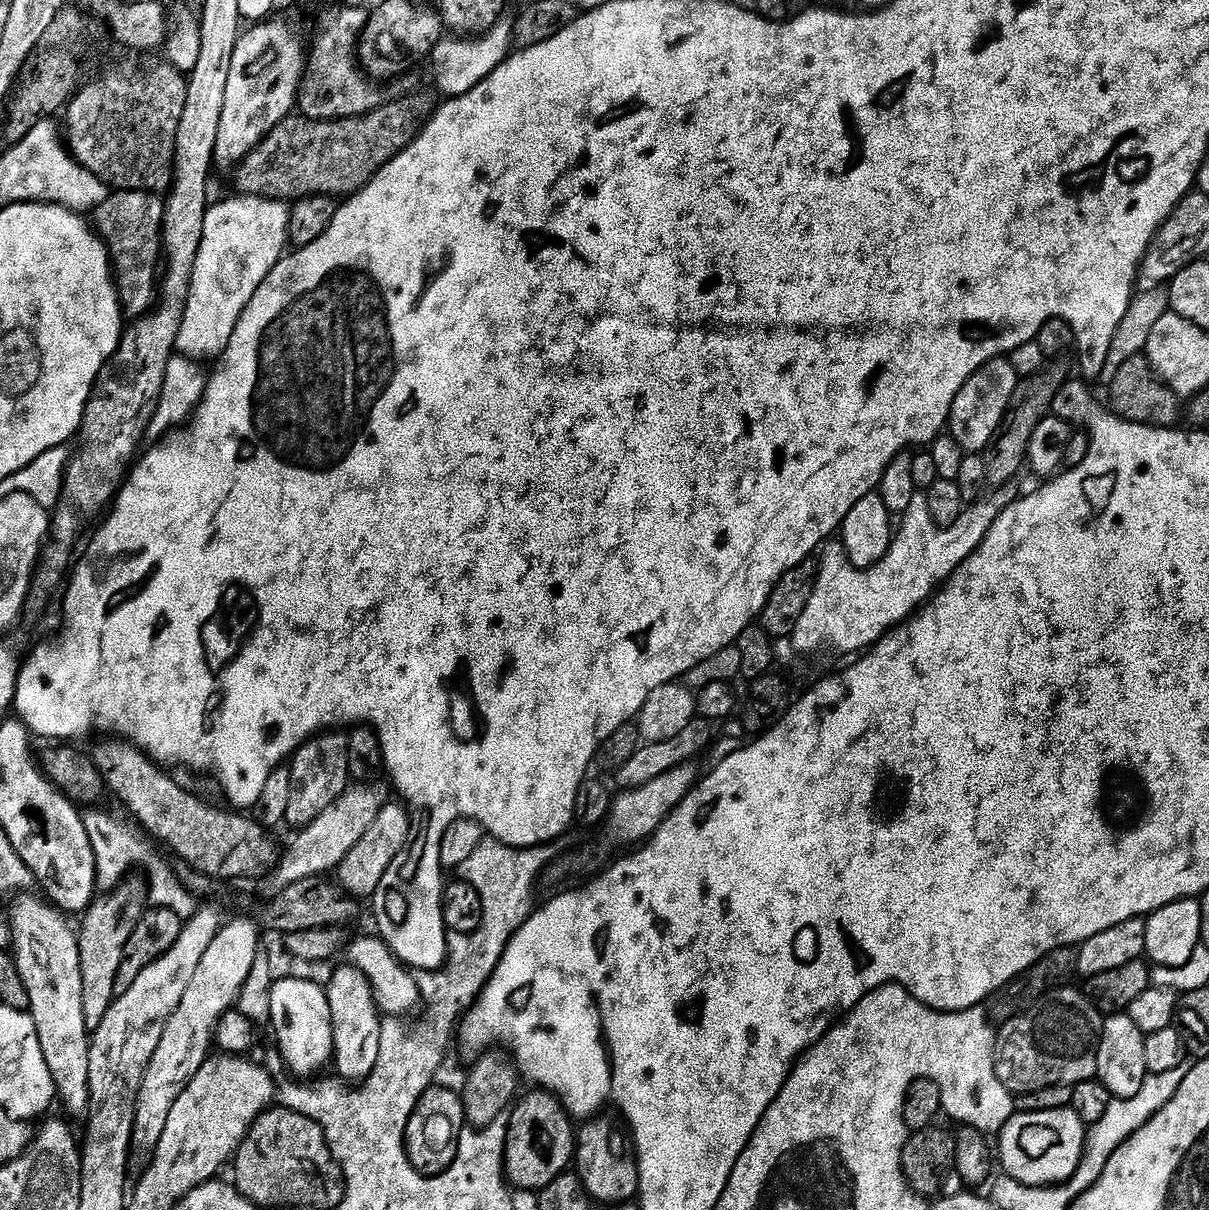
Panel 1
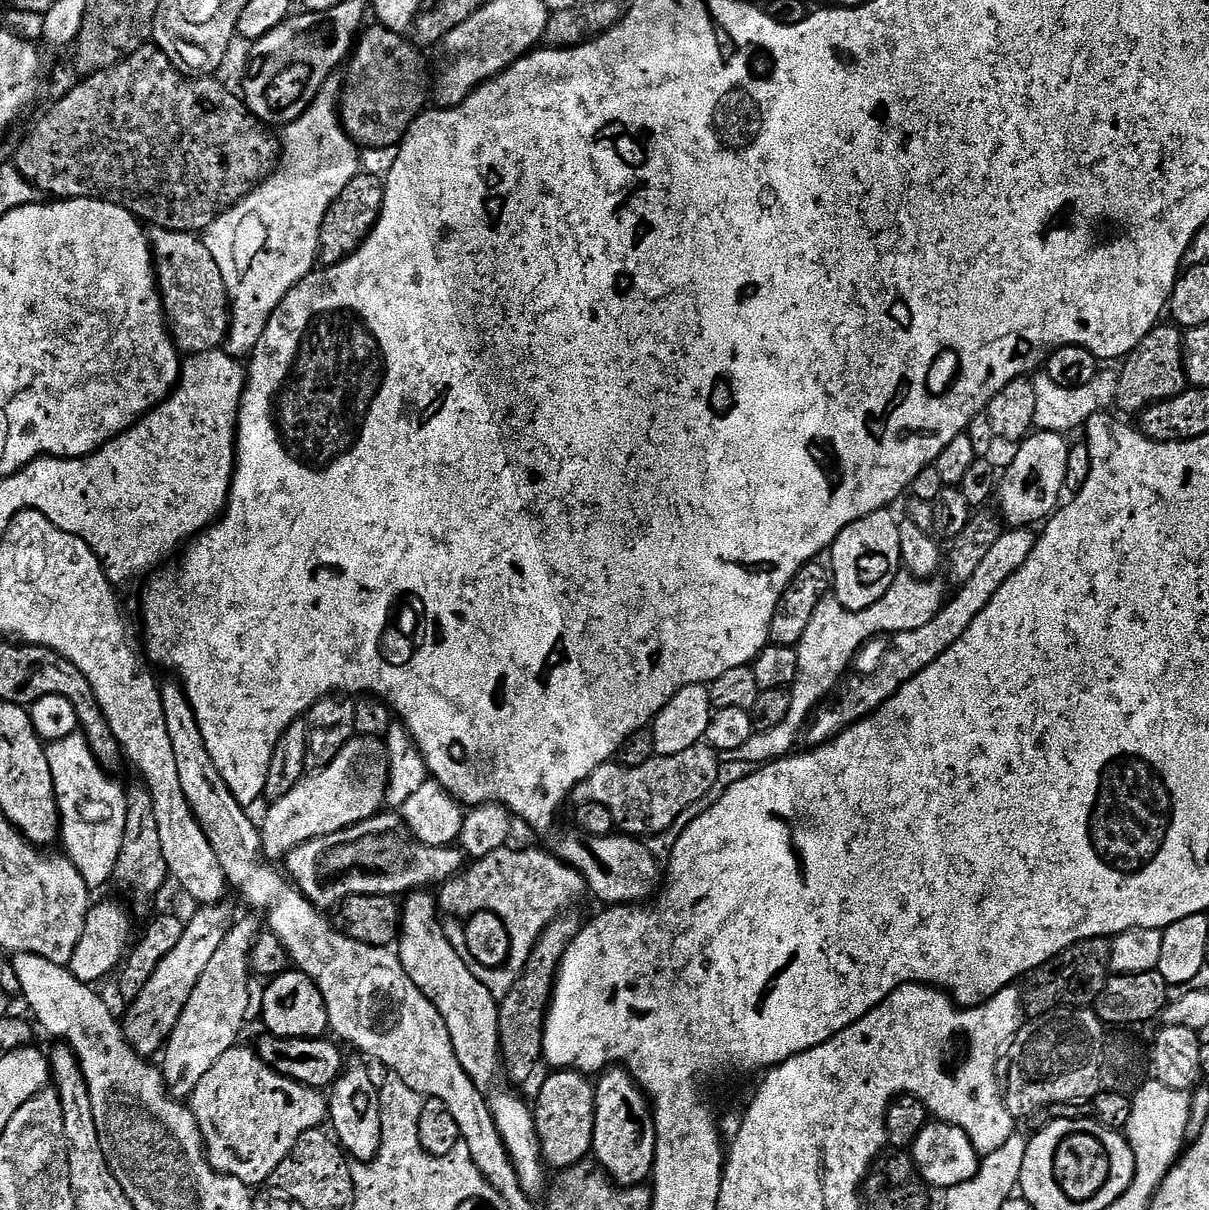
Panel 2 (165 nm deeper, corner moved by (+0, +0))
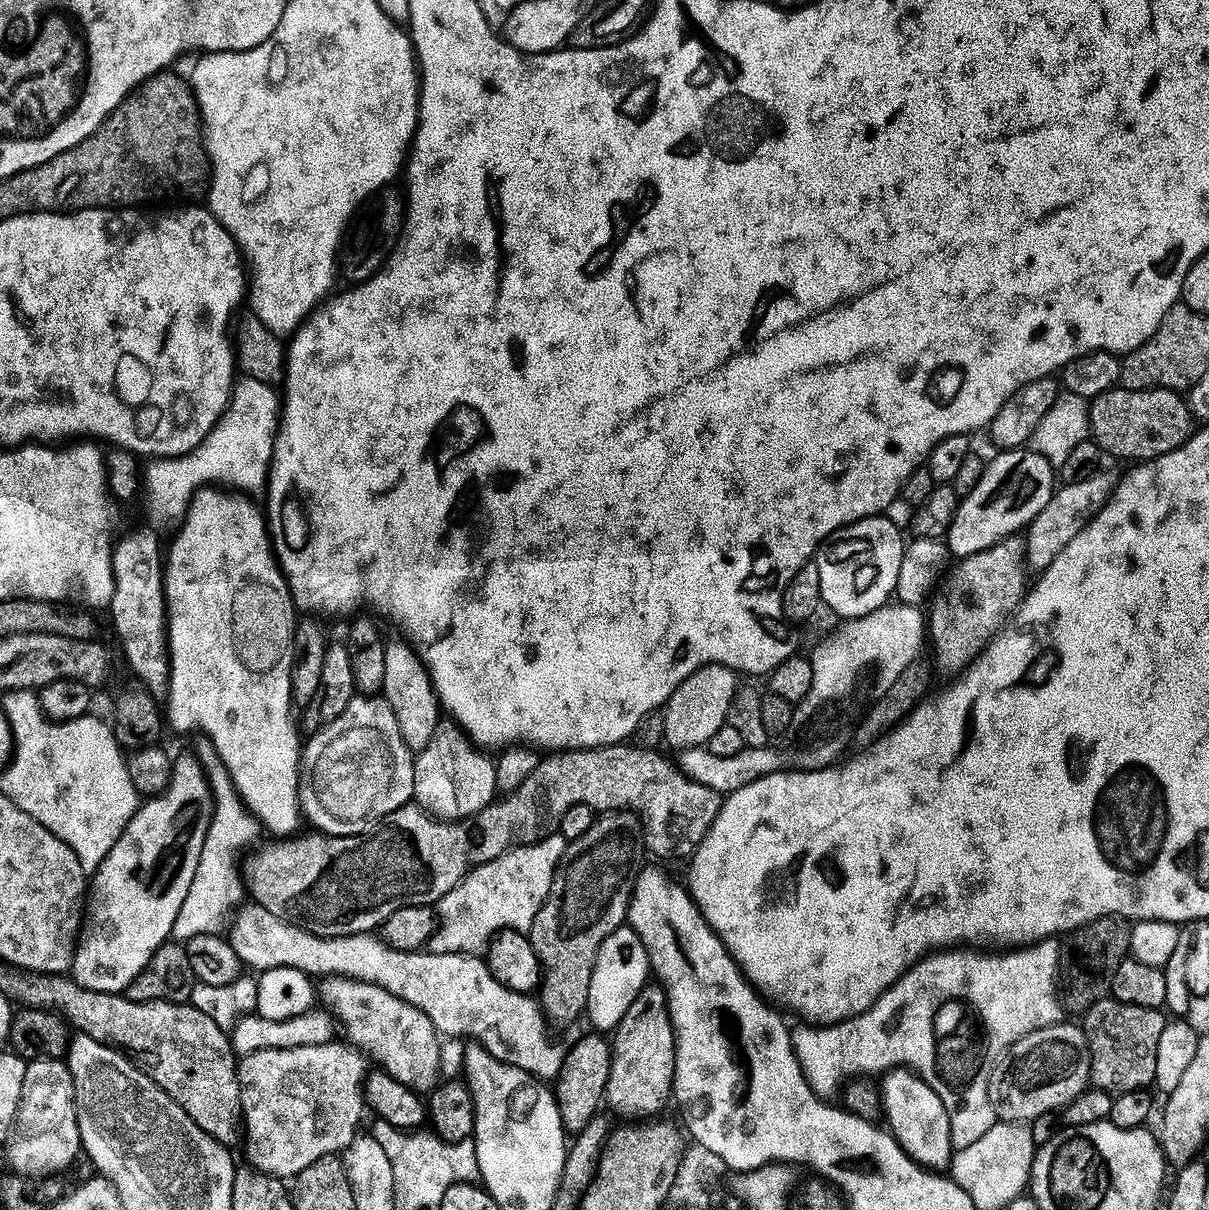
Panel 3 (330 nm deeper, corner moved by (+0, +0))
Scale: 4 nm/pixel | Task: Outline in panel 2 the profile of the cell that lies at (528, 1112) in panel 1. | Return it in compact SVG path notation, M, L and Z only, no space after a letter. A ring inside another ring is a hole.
M570 1068L549 1073L541 1082L540 1093L534 1103L536 1137L545 1165L552 1170L563 1170L574 1166L579 1160L589 1159L594 1138L596 1090L593 1081L585 1073Z

